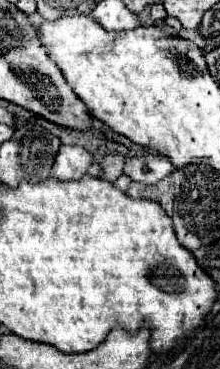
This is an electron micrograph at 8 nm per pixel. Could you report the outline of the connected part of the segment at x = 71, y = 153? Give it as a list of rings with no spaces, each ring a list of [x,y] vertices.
[[[61,146],[53,164],[53,176],[57,180],[79,180],[93,164],[93,154],[83,146]]]

